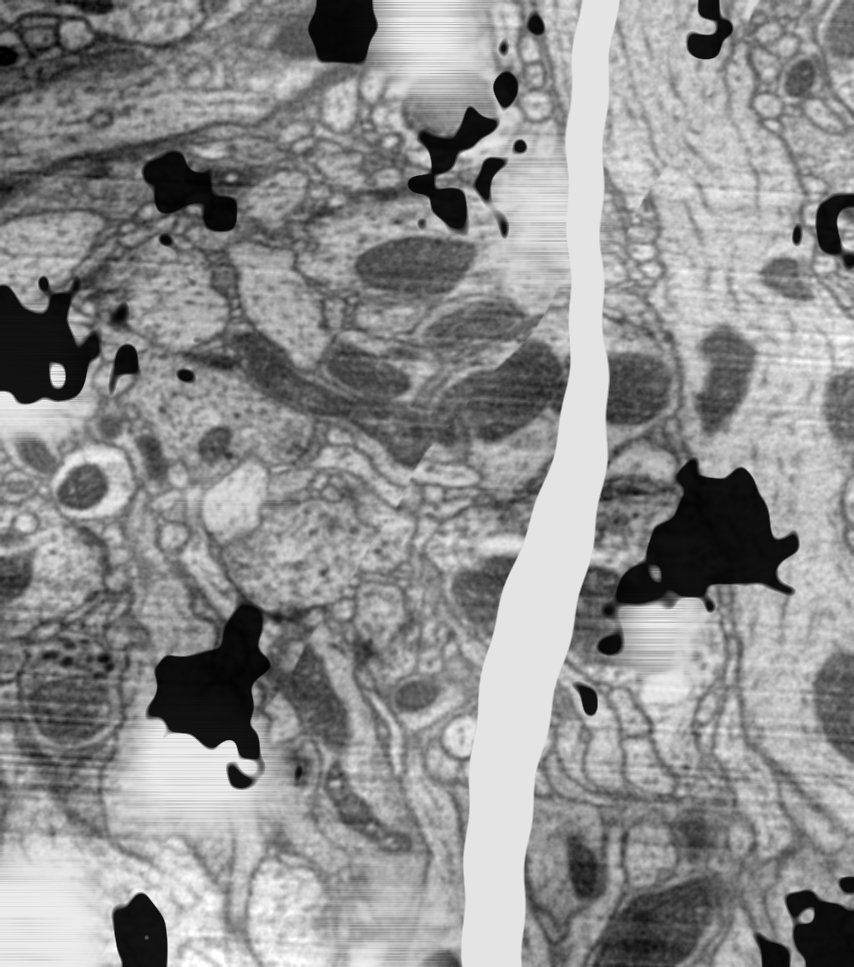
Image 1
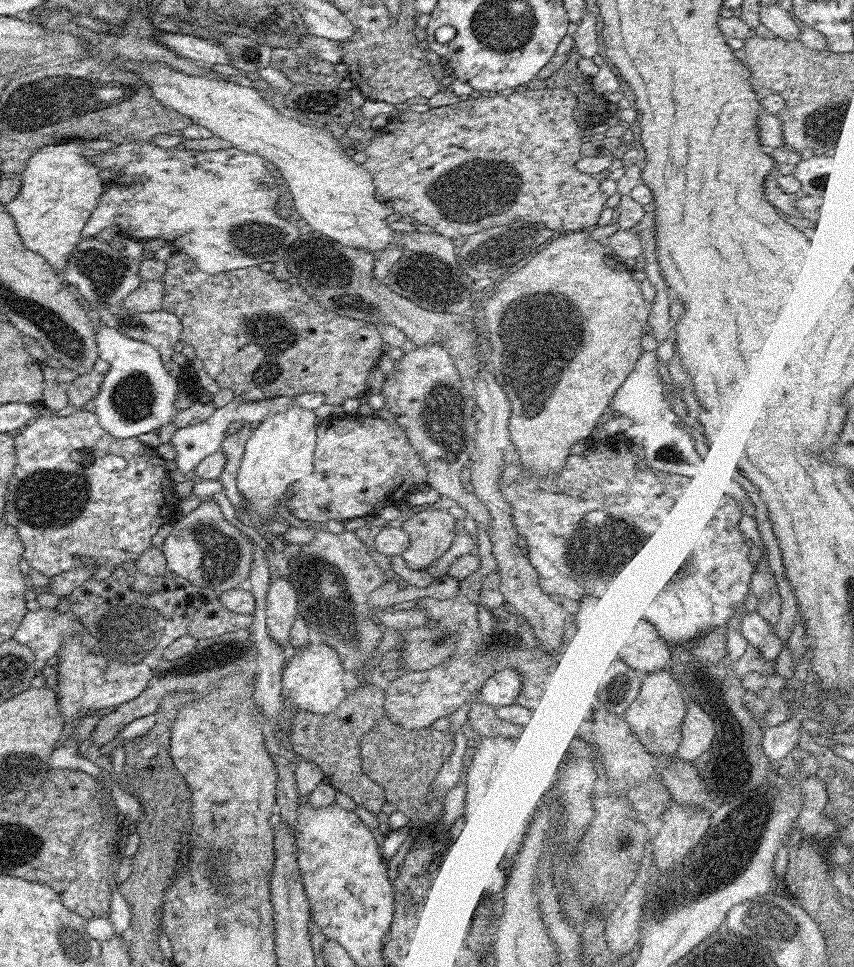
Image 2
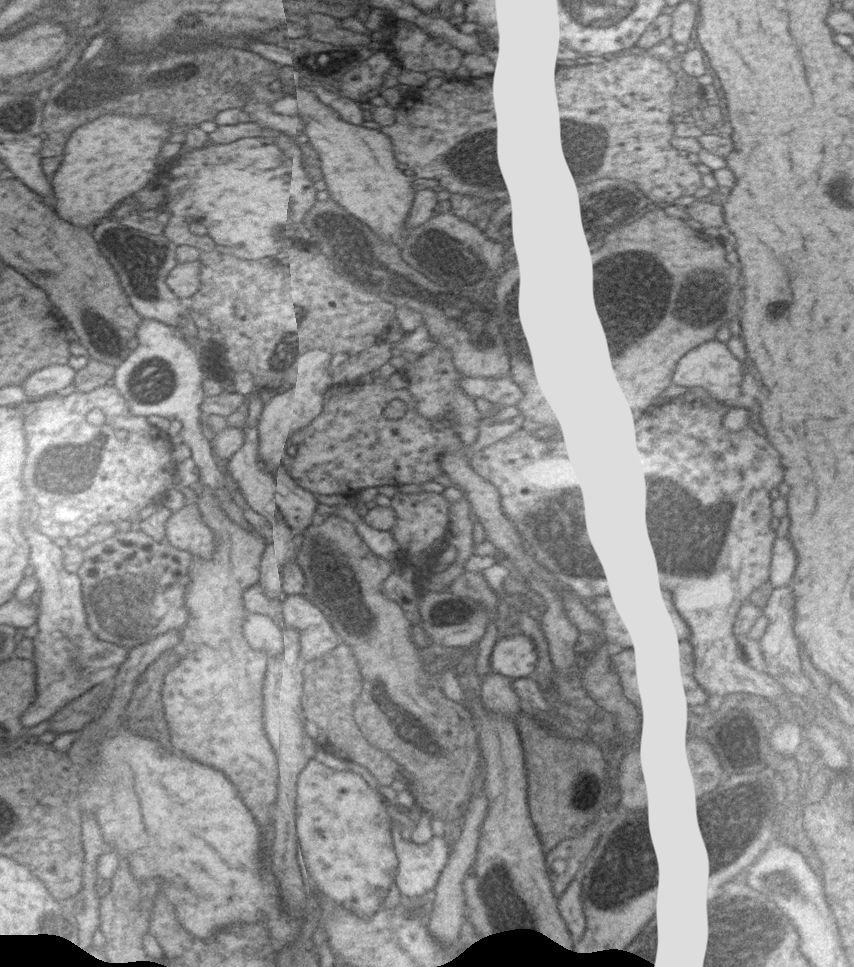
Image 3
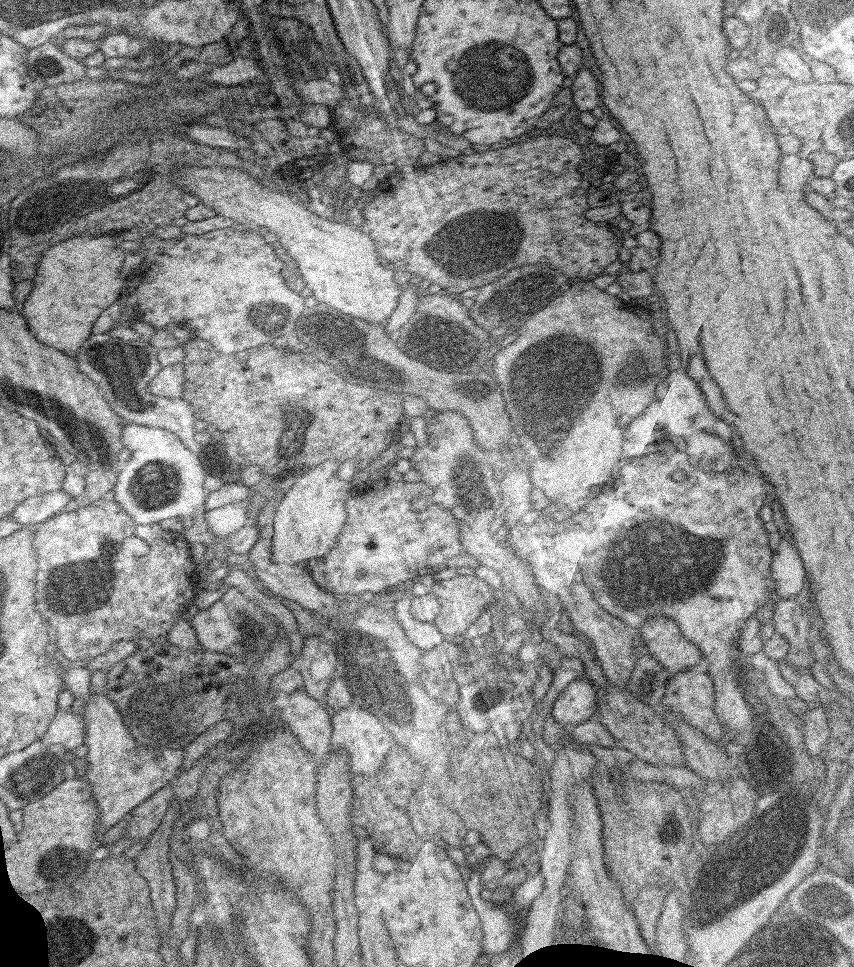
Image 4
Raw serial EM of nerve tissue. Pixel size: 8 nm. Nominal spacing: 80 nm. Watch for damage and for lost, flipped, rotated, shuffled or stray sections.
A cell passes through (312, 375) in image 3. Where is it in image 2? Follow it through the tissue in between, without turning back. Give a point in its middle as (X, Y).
(282, 450)

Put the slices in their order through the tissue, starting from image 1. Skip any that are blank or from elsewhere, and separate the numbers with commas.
1, 3, 4, 2

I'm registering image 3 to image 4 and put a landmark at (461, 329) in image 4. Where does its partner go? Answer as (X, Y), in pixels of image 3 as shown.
(467, 246)

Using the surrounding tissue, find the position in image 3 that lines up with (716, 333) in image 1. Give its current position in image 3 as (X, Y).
(775, 243)

